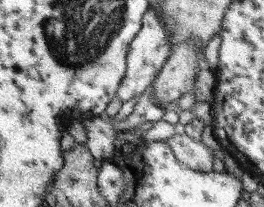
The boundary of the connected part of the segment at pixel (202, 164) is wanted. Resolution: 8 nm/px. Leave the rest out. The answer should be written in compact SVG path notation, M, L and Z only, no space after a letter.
M174 134L167 142L172 145L173 152L183 165L197 171L213 172L215 153L205 143L195 141L186 134Z

